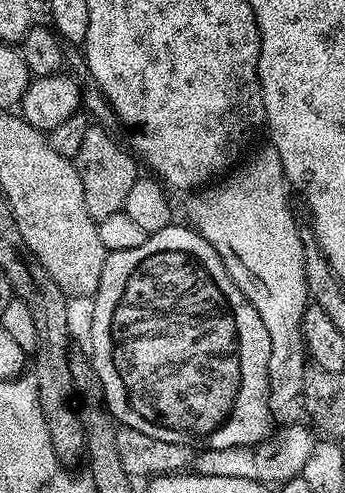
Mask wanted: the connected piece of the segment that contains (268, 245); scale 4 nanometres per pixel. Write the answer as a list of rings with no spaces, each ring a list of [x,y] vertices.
[[[266,148],[247,166],[241,166],[227,173],[217,184],[207,185],[189,195],[188,222],[208,240],[208,244],[212,244],[212,248],[216,248],[236,288],[244,292],[260,320],[264,320],[270,341],[270,404],[274,408],[290,406],[302,397],[308,367],[306,345],[302,342],[302,321],[311,301],[304,274],[307,243],[302,242],[290,198],[286,195],[288,183],[280,152]]]

